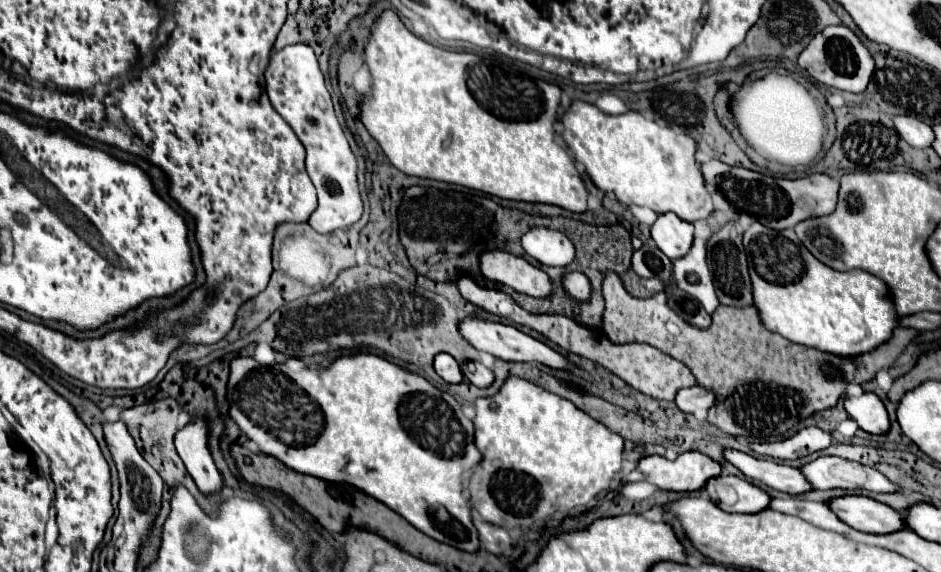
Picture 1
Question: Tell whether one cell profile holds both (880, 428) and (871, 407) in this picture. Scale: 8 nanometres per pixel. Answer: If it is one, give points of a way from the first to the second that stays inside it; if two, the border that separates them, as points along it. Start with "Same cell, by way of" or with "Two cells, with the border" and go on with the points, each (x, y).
Same cell, by way of (880, 418)

